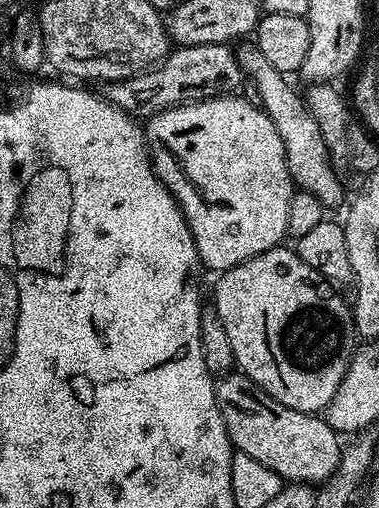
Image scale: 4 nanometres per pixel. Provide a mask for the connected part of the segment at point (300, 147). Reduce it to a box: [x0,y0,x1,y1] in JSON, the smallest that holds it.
[235,44,344,208]

